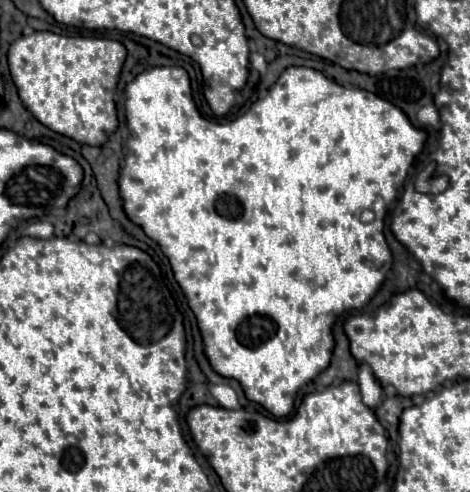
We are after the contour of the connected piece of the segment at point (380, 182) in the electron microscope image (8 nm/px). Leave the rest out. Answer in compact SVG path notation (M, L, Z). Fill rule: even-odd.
M161 66L161 68L149 68L149 70L145 70L145 72L141 72L131 84L127 84L125 96L127 96L127 100L125 100L125 108L127 108L127 126L131 128L131 134L133 134L133 136L131 136L131 140L129 140L129 144L127 144L129 150L131 150L131 154L125 156L125 166L121 168L121 176L119 176L119 190L121 190L121 198L123 198L123 202L125 202L123 208L125 208L127 216L129 216L135 224L139 224L139 226L145 230L147 236L151 236L155 242L159 242L161 248L163 248L163 252L165 252L165 256L169 258L171 268L173 268L173 274L175 274L179 286L183 288L183 292L185 292L185 296L187 296L187 302L189 302L191 310L193 310L195 316L197 316L197 324L199 324L201 334L203 334L205 354L207 354L211 366L215 368L215 372L219 372L219 374L225 376L225 378L235 378L235 380L239 380L239 384L241 384L243 390L245 390L245 396L247 396L249 400L253 400L253 402L265 406L273 416L277 416L277 418L289 416L291 410L293 410L293 402L295 402L297 390L299 390L303 384L307 384L309 380L313 380L317 374L321 374L321 372L329 366L329 362L331 362L333 348L335 348L335 340L333 340L333 324L335 324L339 312L343 314L343 312L347 312L347 310L363 308L363 306L375 296L375 292L379 290L379 286L381 286L383 280L385 280L387 270L389 270L391 264L393 264L393 254L391 254L391 250L389 250L389 246L387 246L387 242L385 242L385 236L383 236L385 202L389 202L389 198L383 200L383 194L387 192L387 196L389 196L389 192L397 192L397 190L403 186L411 162L415 160L415 156L421 152L421 148L423 148L423 144L425 144L427 132L425 132L423 128L415 128L415 126L411 124L411 120L407 118L407 114L405 114L401 108L397 108L395 104L391 104L391 102L387 102L387 100L375 96L373 92L367 92L367 90L361 90L361 88L345 88L345 86L337 84L335 80L325 78L319 70L303 68L303 66L291 66L291 68L287 68L287 70L277 78L277 82L271 86L269 94L267 94L263 100L257 100L257 102L249 108L247 114L243 114L241 118L237 118L237 120L233 120L233 122L227 122L227 124L215 124L215 122L209 122L209 120L205 120L205 118L199 114L199 110L197 110L197 106L195 106L195 102L193 102L193 94L191 94L189 74L187 74L183 68L179 68L179 66L169 66L169 68ZM363 210L373 210L373 212L375 212L375 220L369 222L369 224L361 222L361 212L363 212Z

